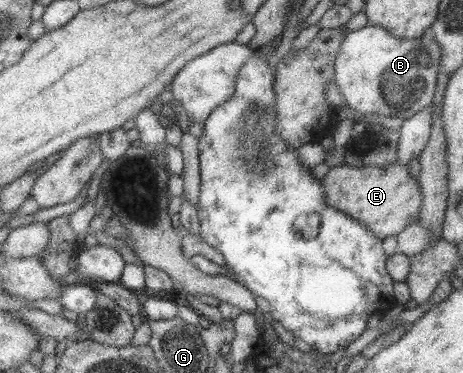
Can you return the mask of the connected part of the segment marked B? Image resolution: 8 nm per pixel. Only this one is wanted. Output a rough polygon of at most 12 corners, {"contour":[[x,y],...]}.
{"contour":[[367,23],[335,62],[343,104],[411,118],[431,107],[441,47]]}

